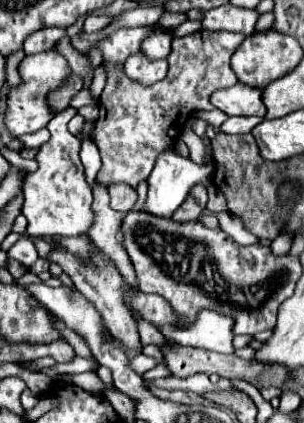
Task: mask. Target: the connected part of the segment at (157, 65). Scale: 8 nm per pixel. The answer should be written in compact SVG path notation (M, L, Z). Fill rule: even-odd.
M136 52L128 56L124 62L124 70L130 78L138 80L140 84L154 84L162 80L168 72L166 60L148 60L148 56L142 56L142 52Z

